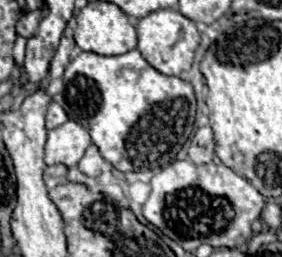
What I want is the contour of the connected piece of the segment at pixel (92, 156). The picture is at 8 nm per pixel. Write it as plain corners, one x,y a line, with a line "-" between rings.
90,145
90,147
86,149
86,155
82,157
82,161
78,163
80,171
86,173
88,177
98,177
100,171
102,171
102,165
104,165
104,159
102,159
102,155
98,153
98,147
96,147
96,145

